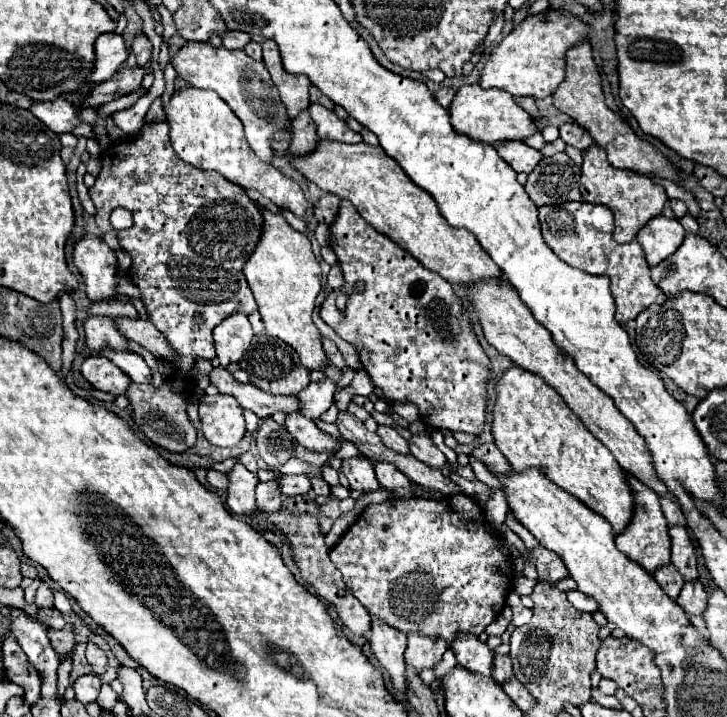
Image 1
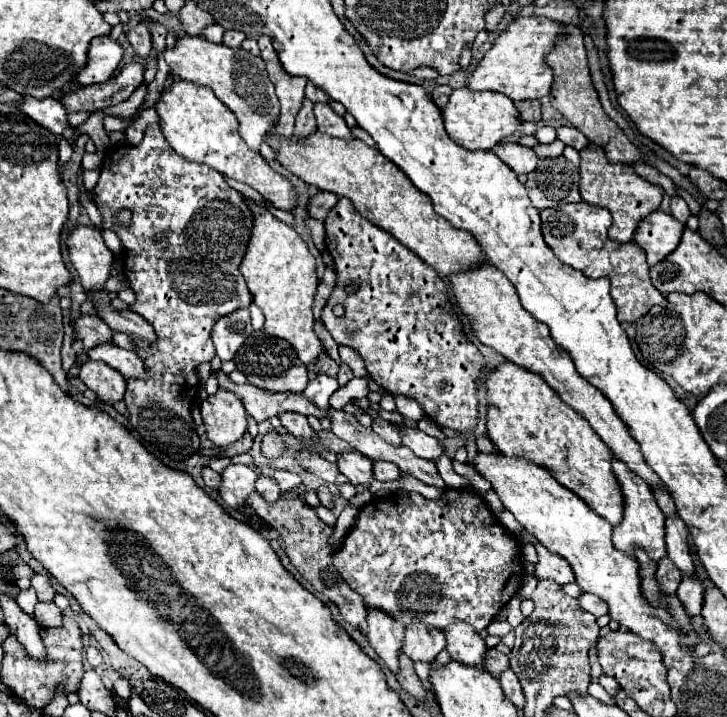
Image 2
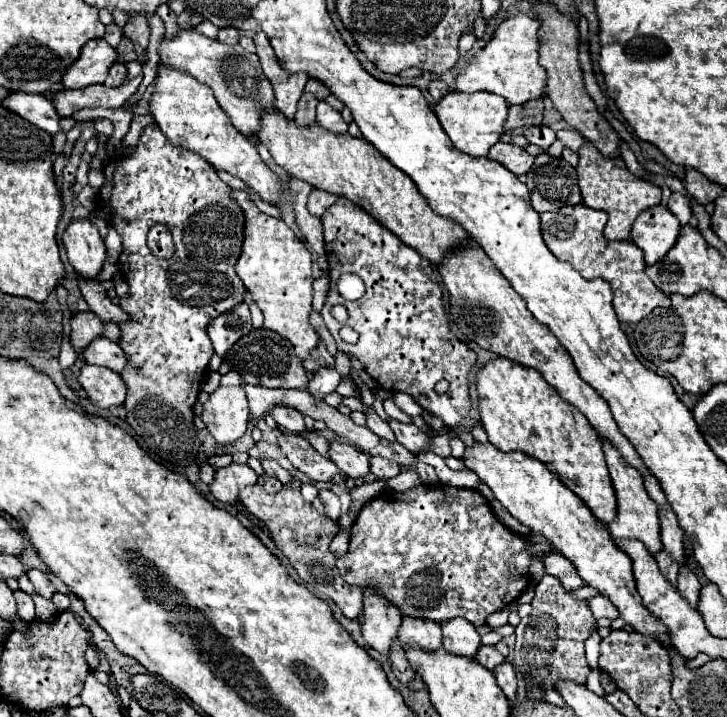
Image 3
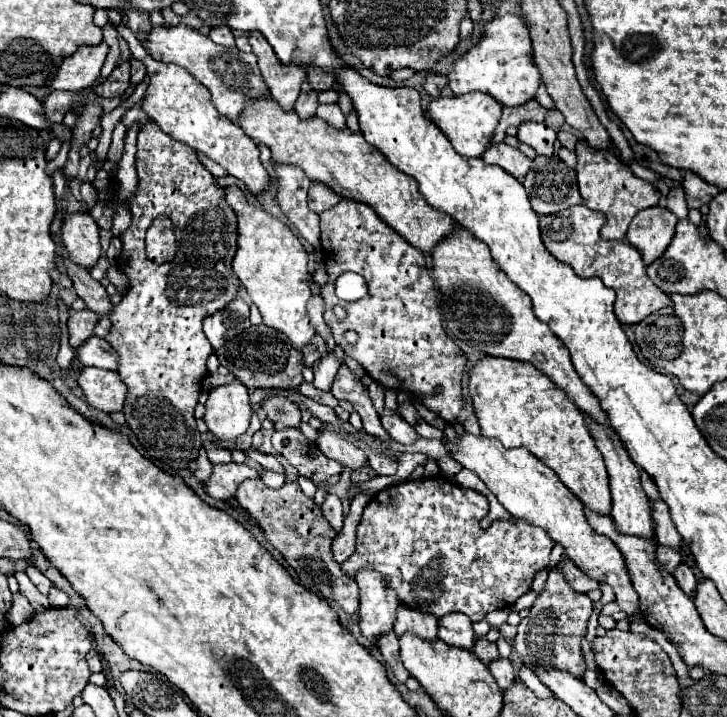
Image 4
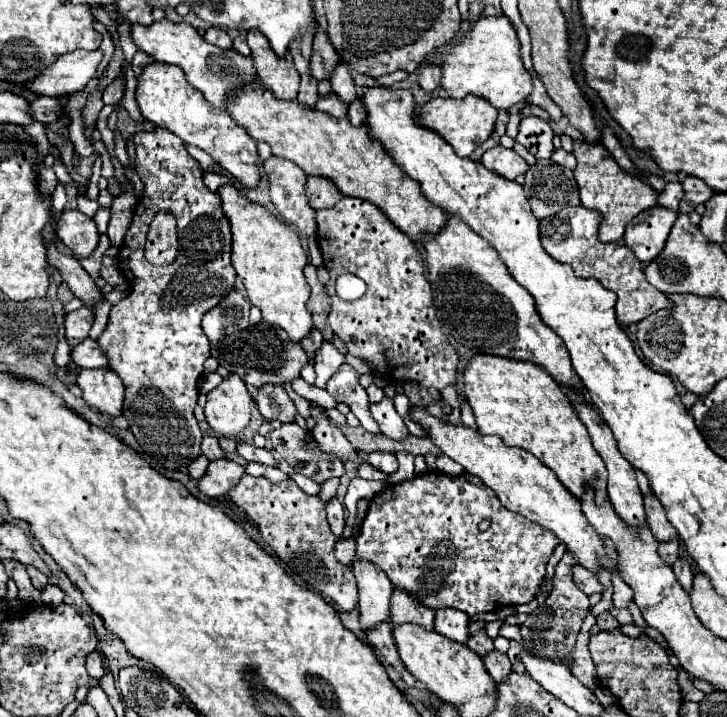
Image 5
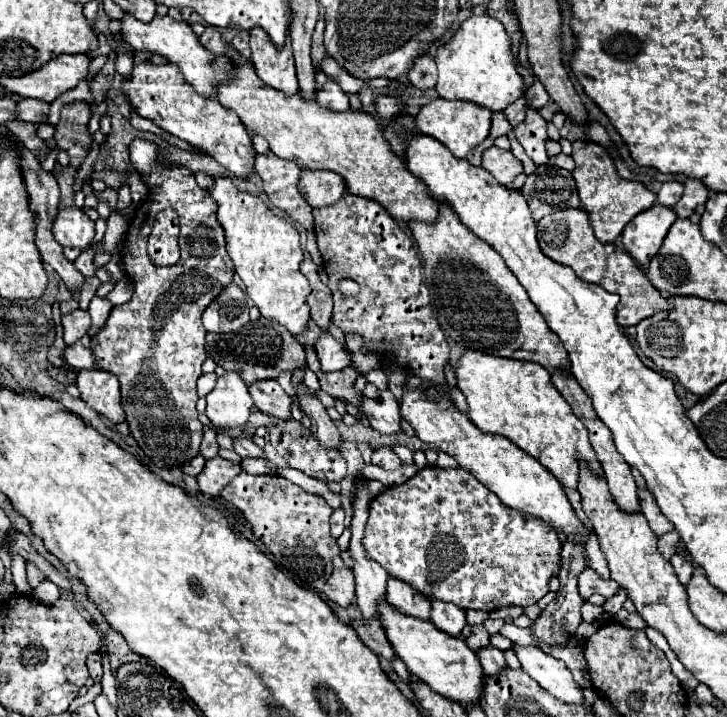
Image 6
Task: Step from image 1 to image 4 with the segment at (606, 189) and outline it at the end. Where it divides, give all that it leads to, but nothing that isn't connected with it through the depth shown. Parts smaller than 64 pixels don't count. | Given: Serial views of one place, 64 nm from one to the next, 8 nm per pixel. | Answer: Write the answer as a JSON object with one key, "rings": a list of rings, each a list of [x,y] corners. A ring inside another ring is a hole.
{"rings":[[[584,140],[576,144],[576,156],[578,156],[578,188],[584,198],[584,204],[590,210],[598,210],[606,214],[606,224],[602,226],[600,234],[604,240],[624,240],[630,220],[644,208],[656,206],[660,200],[660,192],[654,184],[644,182],[642,178],[634,176],[630,168],[610,150],[596,150],[588,146]]]}

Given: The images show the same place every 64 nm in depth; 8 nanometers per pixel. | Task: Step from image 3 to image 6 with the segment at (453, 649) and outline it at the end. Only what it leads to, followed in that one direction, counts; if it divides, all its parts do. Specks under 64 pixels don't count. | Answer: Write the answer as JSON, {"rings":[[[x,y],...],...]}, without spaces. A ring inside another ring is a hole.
{"rings":[[[434,600],[430,618],[432,618],[432,624],[436,628],[440,628],[442,632],[446,632],[454,638],[462,638],[462,628],[466,626],[466,612],[462,608]]]}

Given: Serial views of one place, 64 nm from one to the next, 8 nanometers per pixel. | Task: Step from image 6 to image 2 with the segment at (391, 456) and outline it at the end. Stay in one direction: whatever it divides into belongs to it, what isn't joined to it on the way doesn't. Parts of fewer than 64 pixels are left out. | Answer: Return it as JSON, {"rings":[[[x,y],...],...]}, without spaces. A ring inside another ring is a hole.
{"rings":[[[376,462],[374,478],[380,482],[398,482],[398,480],[402,480],[402,474],[400,474],[398,466],[392,462]]]}

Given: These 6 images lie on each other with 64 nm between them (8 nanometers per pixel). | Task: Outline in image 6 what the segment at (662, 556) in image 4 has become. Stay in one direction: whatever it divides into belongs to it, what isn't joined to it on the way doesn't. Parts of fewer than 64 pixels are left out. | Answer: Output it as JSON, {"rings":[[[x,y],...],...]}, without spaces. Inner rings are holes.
{"rings":[[[676,530],[658,538],[658,550],[666,560],[670,560],[676,554],[676,546],[678,546],[678,532]]]}

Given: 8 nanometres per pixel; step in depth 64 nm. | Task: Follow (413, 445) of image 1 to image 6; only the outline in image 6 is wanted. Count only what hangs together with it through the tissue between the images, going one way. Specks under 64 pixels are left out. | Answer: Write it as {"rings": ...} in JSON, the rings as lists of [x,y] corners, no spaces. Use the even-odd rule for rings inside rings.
{"rings":[[[382,390],[378,400],[364,398],[362,402],[362,412],[368,416],[370,424],[374,430],[380,434],[400,434],[400,406],[390,390]]]}

